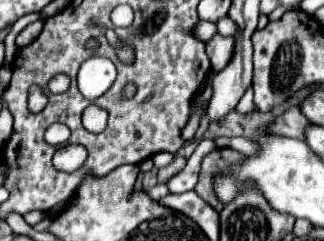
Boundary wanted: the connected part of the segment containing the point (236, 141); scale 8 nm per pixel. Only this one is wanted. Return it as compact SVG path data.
M217 138L215 144L217 144L219 148L227 146L227 148L239 150L239 152L243 152L243 154L253 154L253 152L257 150L257 144L253 144L253 142L247 140L247 138Z

